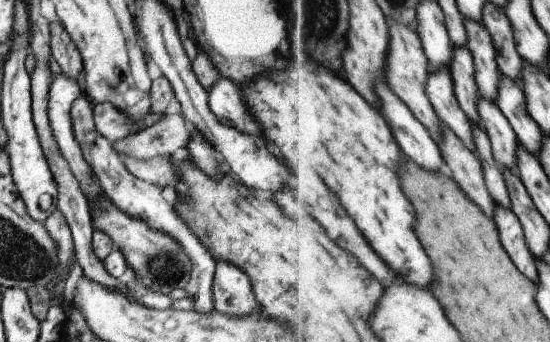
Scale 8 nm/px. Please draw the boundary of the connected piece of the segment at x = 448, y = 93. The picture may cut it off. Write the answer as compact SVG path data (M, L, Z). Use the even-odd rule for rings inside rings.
M442 66L437 70L431 69L427 91L441 121L452 127L460 139L476 153L473 125L456 97L451 68Z

